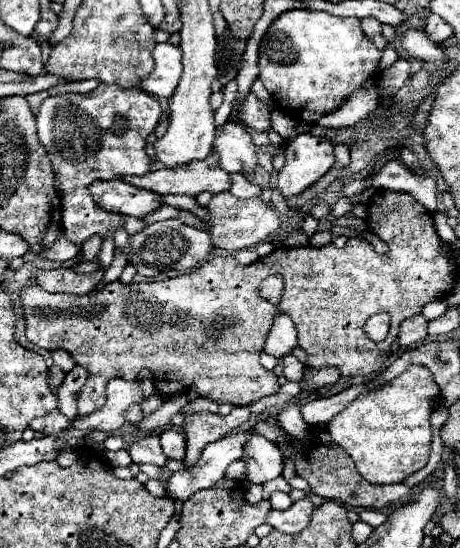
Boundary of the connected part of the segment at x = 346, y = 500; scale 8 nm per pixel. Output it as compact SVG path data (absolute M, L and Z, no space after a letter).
M309 426L307 430L313 430L313 432L305 440L297 442L289 434L285 434L285 438L277 446L283 452L293 454L295 470L301 478L305 478L309 482L313 494L319 494L319 496L331 498L331 500L339 500L347 506L377 508L377 510L391 506L391 504L403 504L409 498L411 488L405 486L405 484L383 486L383 484L369 484L367 480L363 480L361 474L355 470L347 452L341 446L337 446L335 442L329 440L329 430L325 430L325 426Z

